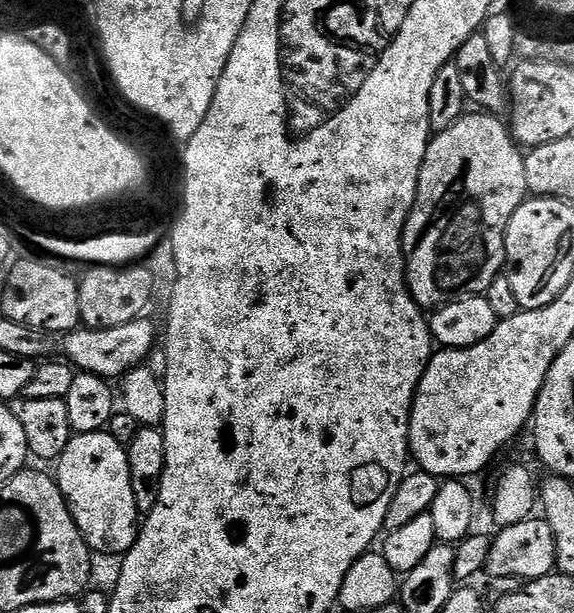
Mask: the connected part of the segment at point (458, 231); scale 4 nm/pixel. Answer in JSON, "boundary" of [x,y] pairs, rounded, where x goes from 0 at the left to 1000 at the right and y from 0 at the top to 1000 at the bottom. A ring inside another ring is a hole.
{"boundary":[[[812,183],[786,209],[763,212],[749,223],[747,240],[730,281],[726,325],[706,377],[699,408],[706,413],[706,460],[726,498],[740,509],[760,509],[798,486],[841,483],[864,454],[875,452],[880,431],[880,380],[890,352],[916,326],[918,274],[915,251],[892,210],[871,199],[864,184]]]}

